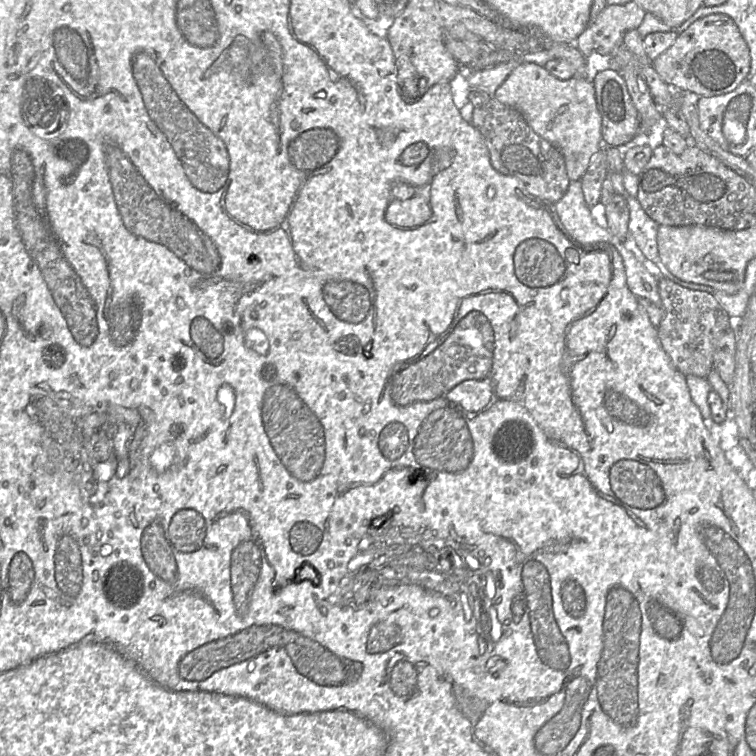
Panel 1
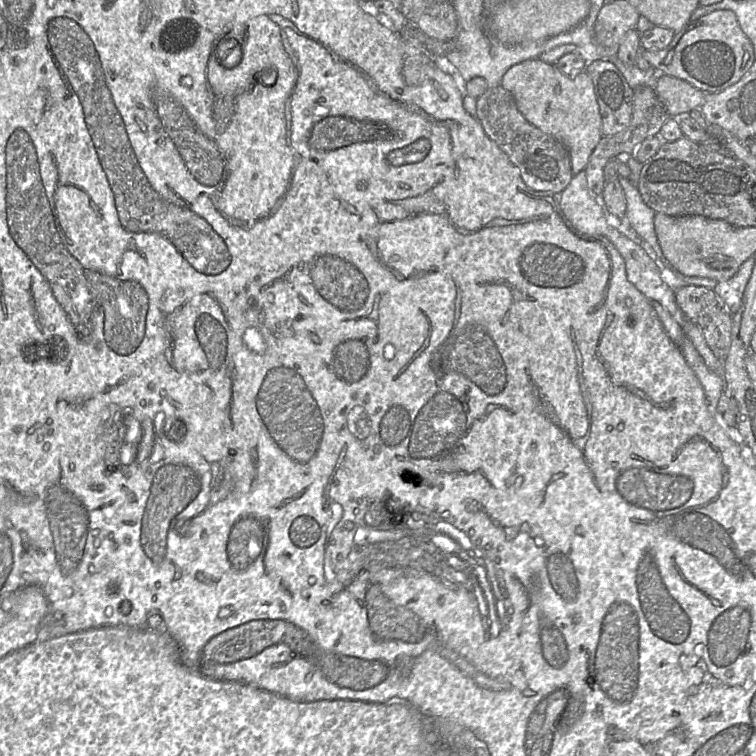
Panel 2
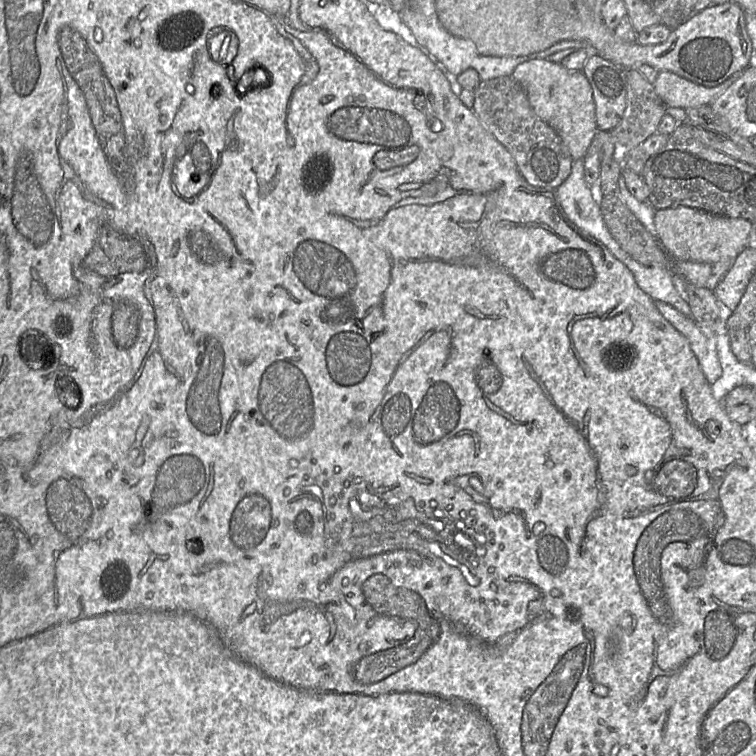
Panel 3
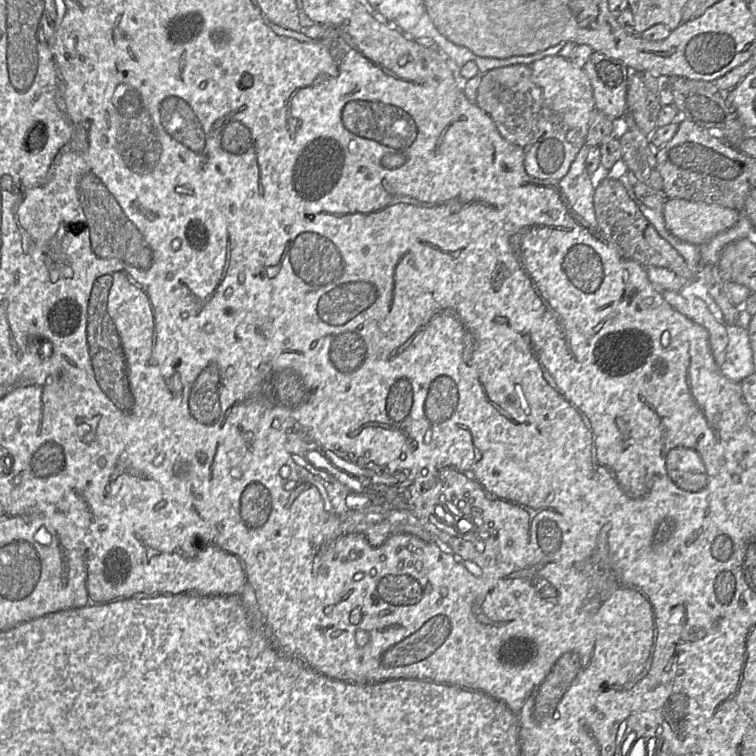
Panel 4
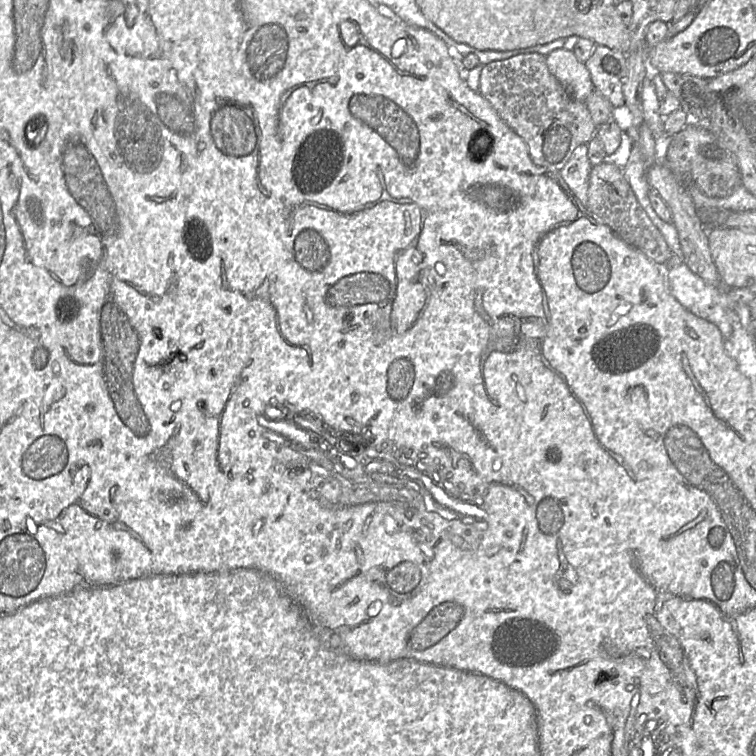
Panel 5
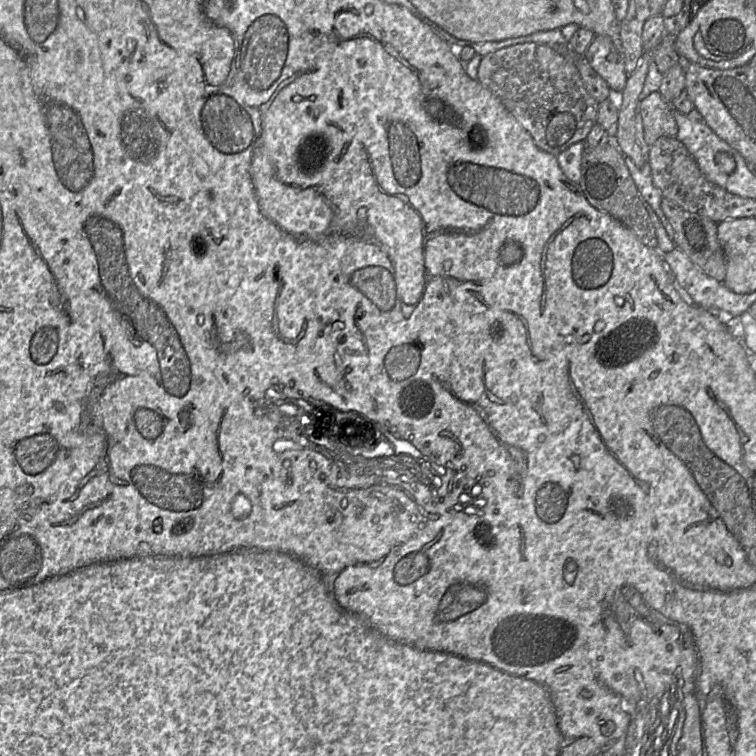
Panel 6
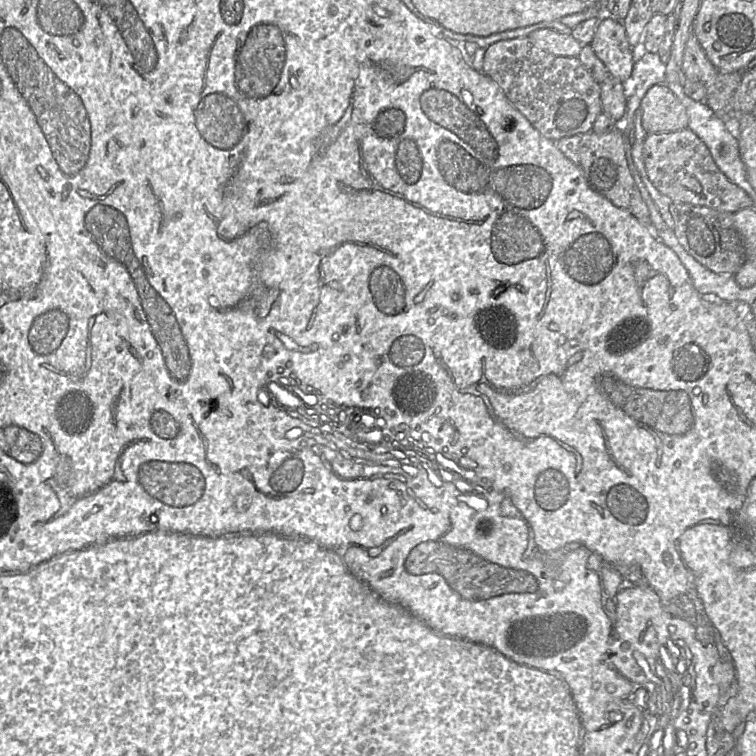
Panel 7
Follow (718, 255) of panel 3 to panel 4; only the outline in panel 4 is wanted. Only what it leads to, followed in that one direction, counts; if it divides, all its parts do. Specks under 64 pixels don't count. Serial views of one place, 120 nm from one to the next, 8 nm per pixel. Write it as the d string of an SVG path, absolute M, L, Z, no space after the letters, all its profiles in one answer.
M682 198L667 199L662 214L672 235L694 245L701 245L728 230L740 218L739 211Z

